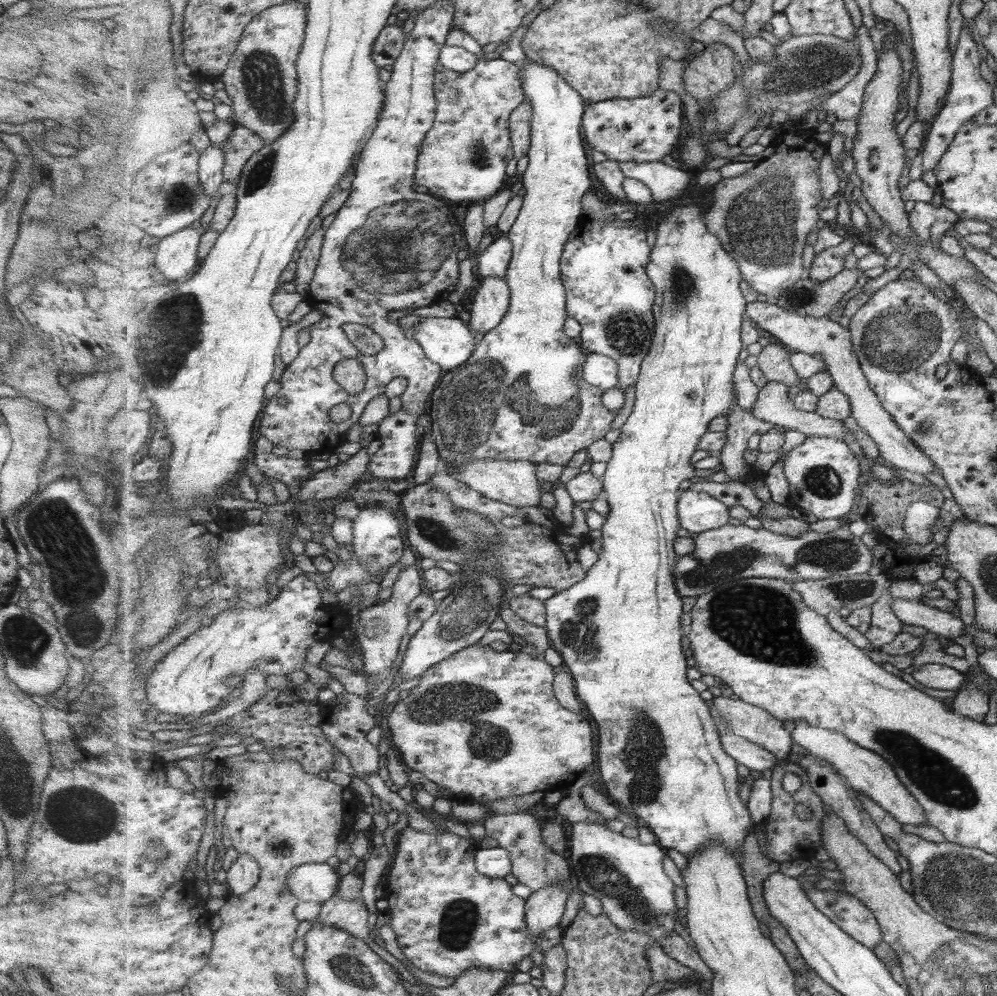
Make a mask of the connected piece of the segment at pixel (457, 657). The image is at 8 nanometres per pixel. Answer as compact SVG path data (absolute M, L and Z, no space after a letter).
M481 643L474 644L466 649L453 653L453 656L446 658L443 662L438 662L426 671L418 685L415 685L409 694L402 700L398 700L388 710L387 722L392 734L392 741L400 751L402 762L411 770L423 774L437 786L448 789L453 799L458 798L459 802L466 803L468 800L479 801L485 797L489 802L493 800L503 800L509 796L523 796L531 794L537 790L562 791L571 786L589 766L595 762L595 738L593 738L593 728L582 714L564 707L554 691L554 680L556 677L555 668L547 664L545 660L538 660L537 656L519 650L517 652L493 650L489 645Z

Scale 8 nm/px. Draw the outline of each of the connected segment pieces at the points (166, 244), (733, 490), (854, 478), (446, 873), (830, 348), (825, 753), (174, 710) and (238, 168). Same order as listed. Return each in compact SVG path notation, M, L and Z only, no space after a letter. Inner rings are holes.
M197 225L154 242L155 266L165 278L180 283L199 265L202 231Z
M701 481L697 483L691 483L688 487L689 491L705 492L709 495L721 500L727 504L727 507L745 506L753 517L758 518L759 510L763 508L765 502L759 500L757 497L758 490L749 488L744 482L709 482Z
M814 437L806 439L783 458L783 471L790 484L790 494L787 502L791 507L799 507L813 514L817 521L840 519L847 516L853 506L861 479L861 466L857 454L837 437Z
M408 825L397 835L383 898L388 900L390 926L400 950L411 963L427 973L454 980L471 968L516 973L517 964L523 958L530 958L535 949L549 950L565 936L564 929L557 926L538 936L530 934L526 923L526 899L513 894L512 885L505 879L491 878L477 870L475 855L479 849L479 845L448 830L423 832ZM439 852L448 852L448 855L441 857Z
M772 299L748 303L745 317L756 322L763 332L769 332L782 341L791 352L822 355L829 374L834 378L835 387L850 398L852 417L877 444L881 461L923 476L927 472L938 472L933 461L901 430L893 415L883 408L881 399L871 388L870 380L866 377L859 357L855 354L852 334L848 327L843 328L838 321L833 322L829 317L801 316L798 312L791 312L779 306Z
M805 720L794 721L792 737L796 744L807 750L807 753L813 753L813 756L827 760L833 764L843 776L848 778L849 784L857 791L868 794L875 802L878 802L887 812L890 812L902 824L930 824L927 818L926 810L923 805L915 798L914 794L905 786L895 769L883 757L873 750L867 750L844 734L833 732L818 726L811 726Z
M297 575L280 589L279 595L270 596L265 605L251 606L244 599L211 624L202 625L159 660L145 687L152 705L186 720L215 712L219 705L225 706L230 693L227 677L239 675L243 679L249 668L259 669L265 677L292 674L303 668L307 650L315 640L339 639L340 632L349 629L348 609L325 604L311 578Z
M235 125L232 133L222 148L226 158L223 178L227 182L237 183L250 158L265 147L265 140L259 138L254 130L243 126Z

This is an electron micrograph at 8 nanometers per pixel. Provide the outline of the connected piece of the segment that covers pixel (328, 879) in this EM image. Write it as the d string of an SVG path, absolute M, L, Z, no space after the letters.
M309 863L293 868L287 886L301 901L319 902L324 906L338 894L340 880L341 876L333 866Z

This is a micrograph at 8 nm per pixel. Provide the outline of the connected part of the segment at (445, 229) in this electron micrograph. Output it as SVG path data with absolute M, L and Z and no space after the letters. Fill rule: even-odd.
M437 2L435 6L427 9L422 14L418 14L414 22L414 28L410 31L408 36L407 43L404 46L403 52L397 58L395 65L392 69L391 81L385 83L386 90L386 106L384 106L384 112L380 114L380 121L375 127L373 137L365 144L365 149L360 154L360 159L356 164L356 173L352 180L352 185L350 188L350 193L348 199L345 201L343 206L337 211L336 216L332 224L325 231L324 243L322 244L322 253L320 254L320 261L318 269L316 270L314 281L309 287L309 301L314 308L319 308L321 311L326 312L325 318L321 318L319 321L314 321L307 323L308 332L309 332L309 341L304 347L301 347L299 356L286 367L282 377L279 382L282 385L281 390L270 399L267 400L265 408L263 408L262 413L260 414L260 422L258 426L258 432L263 433L271 442L274 442L275 445L286 446L289 450L299 449L302 450L306 455L311 453L328 453L334 454L335 448L337 445L346 442L344 438L345 432L353 426L356 422L360 422L360 418L364 413L364 410L367 408L367 405L373 400L373 397L383 394L387 390L387 384L393 380L393 378L399 378L402 376L408 381L409 387L409 404L413 404L409 410L415 410L419 412L419 416L425 412L425 404L429 400L429 396L432 395L432 392L437 388L437 385L440 383L440 380L445 375L444 368L433 362L428 356L426 351L423 350L423 347L414 339L407 338L405 336L405 330L403 331L397 321L387 321L387 312L392 310L403 310L407 308L412 308L413 310L426 307L436 302L440 295L451 288L453 284L457 284L459 280L459 250L469 249L467 245L466 236L464 235L464 228L456 223L455 220L455 207L456 205L453 202L448 201L447 198L436 197L435 194L431 194L429 189L427 190L415 190L416 182L416 172L418 172L418 156L419 149L423 145L423 141L427 137L427 133L434 128L436 123L436 114L438 114L438 98L436 97L436 86L435 83L435 66L439 64L440 55L442 49L447 44L447 39L450 38L451 27L453 27L453 21L455 21L455 6L453 2ZM354 322L362 324L363 326L370 327L378 336L383 340L383 348L374 355L363 354L359 350L359 346L355 346L355 342L351 342L351 334L347 334L347 330L343 330L343 326L347 326L347 323ZM345 359L357 359L363 363L364 369L367 373L366 387L363 392L359 394L349 394L343 387L342 384L339 384L334 377L335 366L339 364L342 360ZM281 398L286 398L288 400L286 405L279 404ZM345 402L348 404L352 410L351 416L343 422L335 423L331 418L329 418L329 410L335 408L337 404Z

